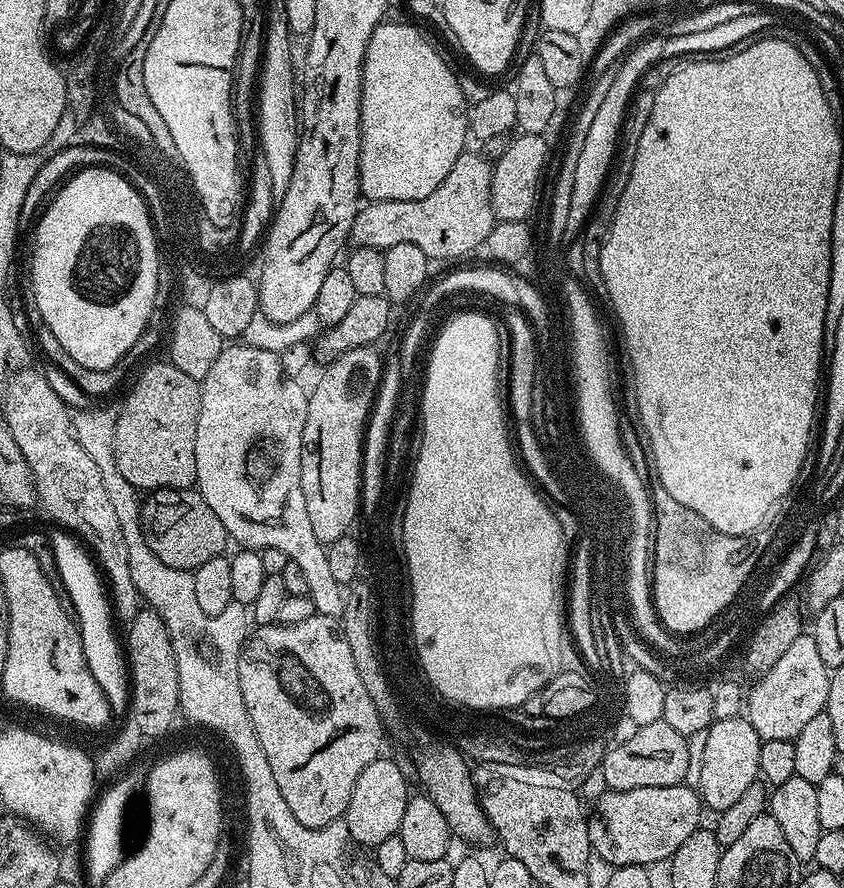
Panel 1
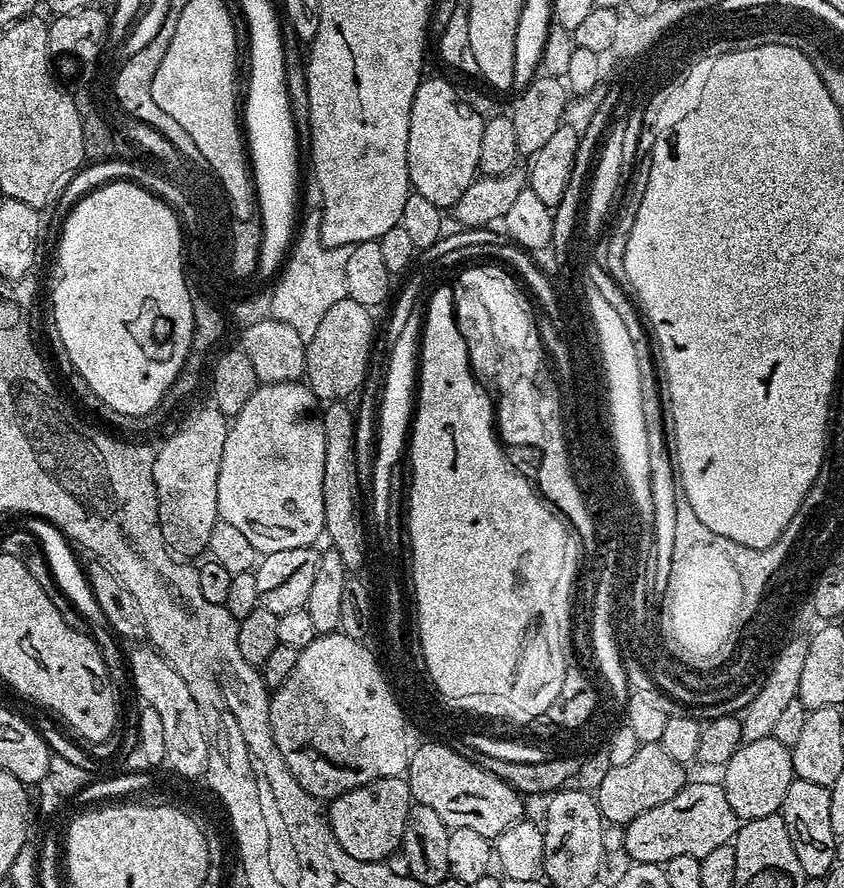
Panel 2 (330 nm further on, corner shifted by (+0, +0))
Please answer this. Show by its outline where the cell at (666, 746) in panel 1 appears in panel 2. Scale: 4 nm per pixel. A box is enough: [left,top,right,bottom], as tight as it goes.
[594,744,689,826]

